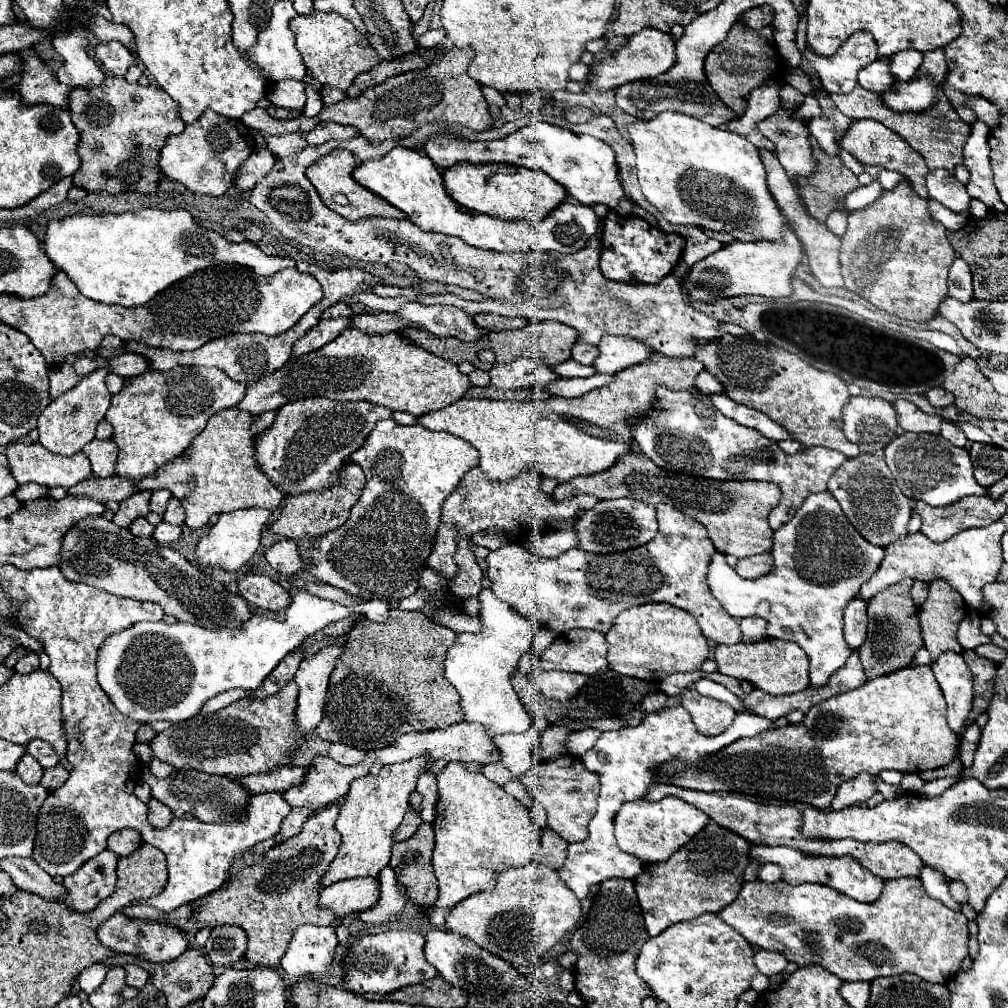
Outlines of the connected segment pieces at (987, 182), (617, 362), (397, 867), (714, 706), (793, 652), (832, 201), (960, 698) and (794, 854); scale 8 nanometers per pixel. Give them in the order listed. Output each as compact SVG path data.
M979 118L971 124L971 136L963 148L963 164L971 172L969 178L969 196L981 200L989 210L1005 212L1007 206L1001 202L999 192L993 184L993 172L989 164L989 146L987 146L989 126L983 124Z
M605 336L599 344L599 356L593 362L597 374L615 374L631 364L639 364L651 356L651 348L633 338L623 336Z
M423 822L419 826L419 830L407 838L405 842L399 842L399 844L393 844L391 848L391 862L389 866L395 870L397 878L399 878L399 884L401 888L407 892L407 896L423 906L423 908L431 908L437 900L437 878L433 874L433 864L431 864L431 854L433 854L433 844L435 844L435 838L433 838L433 826Z
M685 690L681 704L689 710L695 728L705 736L721 734L727 726L731 726L735 718L735 710L729 704L701 696L697 690Z
M771 638L753 644L721 644L715 648L715 662L721 674L733 676L737 680L747 680L753 688L759 688L771 696L801 692L809 686L809 658L803 654L803 648L787 640Z
M813 138L811 144L813 154L819 160L819 168L817 174L799 182L799 194L807 212L819 222L825 222L833 210L841 210L845 214L849 212L845 208L845 196L851 190L859 188L859 180L849 168L843 166L841 158L829 158L827 154L823 154Z
M945 652L933 664L931 670L935 674L937 684L947 700L947 720L953 732L959 732L967 720L971 710L973 686L971 686L971 672L961 654Z
M753 846L751 848L751 858L767 864L779 864L783 868L783 880L789 884L805 884L805 882L819 882L825 884L857 902L875 902L883 890L883 878L871 874L867 868L863 868L855 858L851 856L839 856L839 858L831 858L831 856L809 856L803 854L799 850L787 848L787 846Z

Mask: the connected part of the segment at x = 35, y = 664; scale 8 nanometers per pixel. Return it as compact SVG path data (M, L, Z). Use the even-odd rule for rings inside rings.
M27 652L25 656L21 656L15 664L15 672L19 672L19 674L31 674L37 668L39 668L39 656L33 652Z

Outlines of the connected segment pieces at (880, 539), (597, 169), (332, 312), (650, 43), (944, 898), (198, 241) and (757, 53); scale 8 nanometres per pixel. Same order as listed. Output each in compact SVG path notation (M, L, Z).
M859 454L849 458L831 478L829 492L837 498L843 508L847 520L855 526L855 530L867 538L867 542L885 548L891 542L897 542L907 536L907 524L911 520L911 502L899 490L891 470L885 460L875 454Z
M535 122L531 126L525 126L509 134L507 138L489 140L489 142L469 142L461 138L433 136L425 144L425 152L441 170L447 170L459 162L469 162L469 164L501 164L503 162L503 164L541 170L549 174L555 182L559 182L569 196L577 198L585 206L605 204L607 208L615 210L621 218L645 218L645 222L649 222L651 226L657 226L657 220L649 212L645 212L641 206L635 206L635 202L631 202L625 196L621 182L617 178L615 152L605 142L591 136L579 136L545 122Z
M337 302L337 304L329 306L329 308L327 308L327 310L321 314L321 318L323 318L323 320L341 318L341 316L351 316L351 308L349 308L345 302Z
M645 28L637 34L633 34L627 40L627 44L619 46L615 52L611 52L611 56L597 62L591 68L593 74L589 78L589 84L595 86L597 90L615 90L617 86L633 82L633 80L655 78L655 76L667 72L673 64L675 64L675 42L673 42L671 34L659 32L659 30L653 30L653 28Z
M923 866L921 882L923 882L925 890L929 892L929 896L937 898L952 910L958 911L960 909L960 905L950 895L947 880L941 872L937 872L937 870L929 868L929 866Z
M143 208L135 212L125 214L101 214L101 216L67 216L63 220L51 220L47 226L45 236L45 254L51 258L51 262L63 270L77 288L91 300L103 302L103 304L119 304L119 306L143 306L147 304L155 294L163 292L177 280L199 272L203 268L213 266L245 266L257 276L269 278L277 274L279 270L293 268L295 260L291 258L279 258L279 256L267 256L263 254L253 242L241 242L233 244L227 242L221 234L201 228L193 216L187 210L153 210Z
M733 24L727 38L711 48L711 52L705 58L705 76L713 88L713 92L719 96L719 100L729 106L737 116L741 116L747 110L747 98L755 86L763 86L769 78L777 78L783 72L781 70L781 58L777 56L775 48L771 46L773 40L773 28L767 26L761 32L755 32L747 26Z

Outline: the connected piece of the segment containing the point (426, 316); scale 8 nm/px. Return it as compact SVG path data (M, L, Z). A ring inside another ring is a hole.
M405 302L397 314L439 338L455 336L463 342L483 338L483 330L477 328L473 318L455 306L423 306L417 302Z

